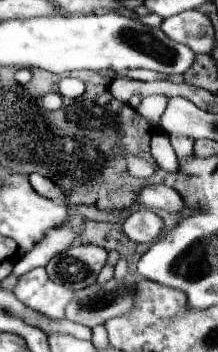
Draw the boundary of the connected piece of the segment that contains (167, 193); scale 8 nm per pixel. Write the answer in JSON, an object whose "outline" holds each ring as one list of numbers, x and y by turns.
{"outline":[[144,186,138,194,140,204,148,208,160,208,170,214,178,214,184,208,184,200,168,186]]}

